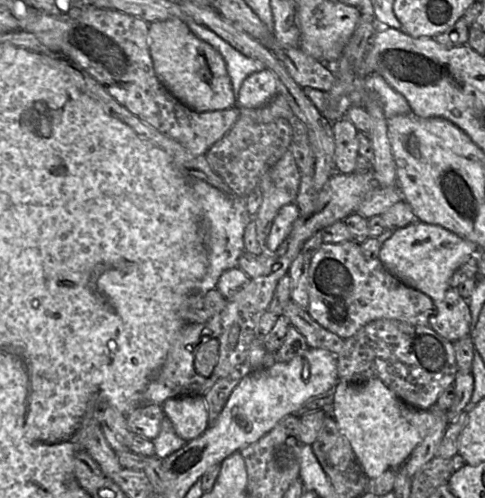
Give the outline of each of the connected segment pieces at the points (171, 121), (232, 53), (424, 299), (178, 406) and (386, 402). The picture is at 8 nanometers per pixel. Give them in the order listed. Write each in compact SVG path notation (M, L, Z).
M30 7L21 30L34 34L49 53L66 58L141 121L176 140L194 155L205 155L240 117L237 104L223 110L197 112L178 101L156 76L148 45L149 24L138 17L87 7L77 19L61 19Z
M188 17L185 23L197 38L208 43L221 54L231 79L234 97L238 100L243 81L249 75L264 70L265 67L257 60L240 53L210 29L196 23L192 17Z
M350 240L338 244L322 243L310 262L308 296L309 315L322 327L342 339L348 339L366 324L378 319L394 319L410 325L427 326L434 306L426 294L404 285L378 258L366 259L360 244Z
M204 396L171 398L165 401L162 409L177 435L186 442L198 438L209 427L208 409Z
M375 378L360 383L339 381L333 393L333 412L330 414L372 482L385 471L400 468L433 425L430 411L410 407Z

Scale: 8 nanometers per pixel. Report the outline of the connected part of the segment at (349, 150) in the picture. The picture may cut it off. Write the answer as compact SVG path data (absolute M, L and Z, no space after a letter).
M345 117L333 122L332 130L335 142L334 164L336 172L351 174L355 170L356 159L359 155L358 130Z

